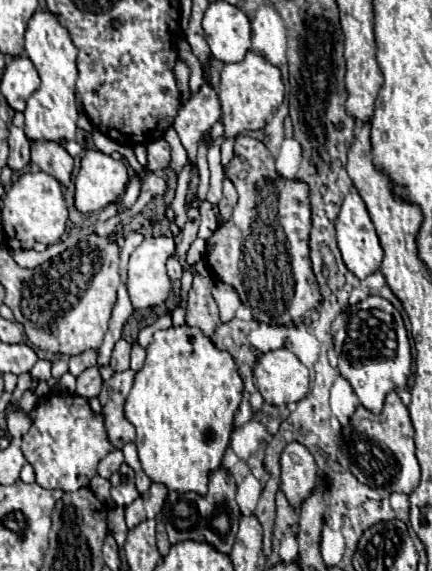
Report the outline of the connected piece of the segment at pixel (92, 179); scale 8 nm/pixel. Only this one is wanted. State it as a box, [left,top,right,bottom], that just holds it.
[74,151,128,213]

